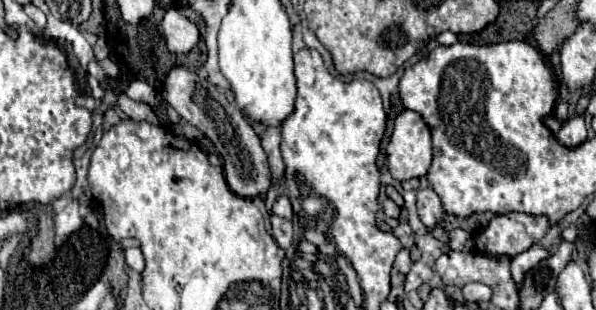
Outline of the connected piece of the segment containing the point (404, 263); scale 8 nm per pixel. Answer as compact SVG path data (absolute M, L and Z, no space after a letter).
M402 249L402 251L396 255L396 259L394 259L394 267L396 267L400 273L404 273L404 275L410 271L412 261L410 261L410 251L408 251L408 249Z

